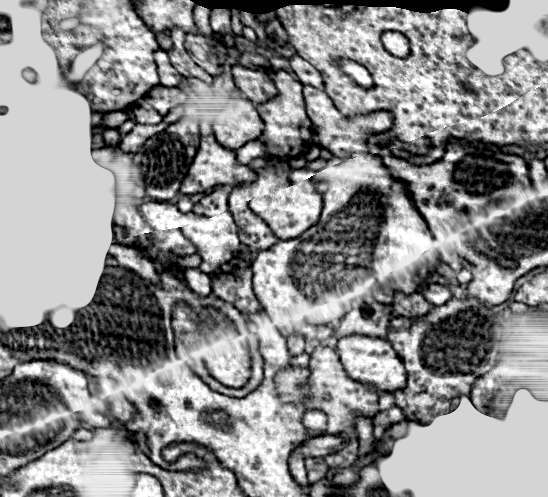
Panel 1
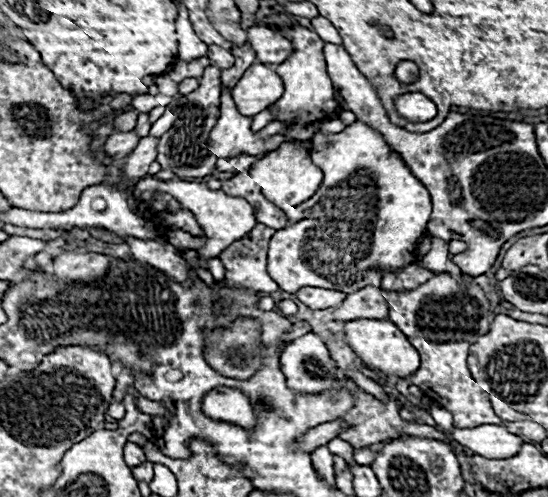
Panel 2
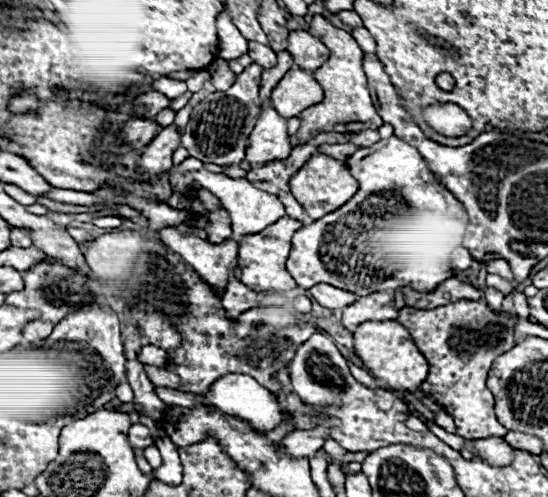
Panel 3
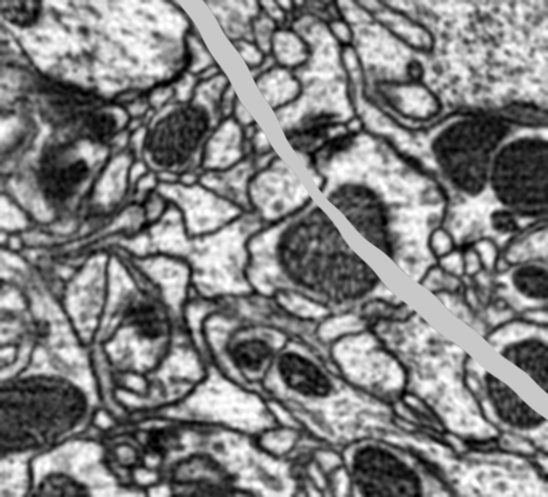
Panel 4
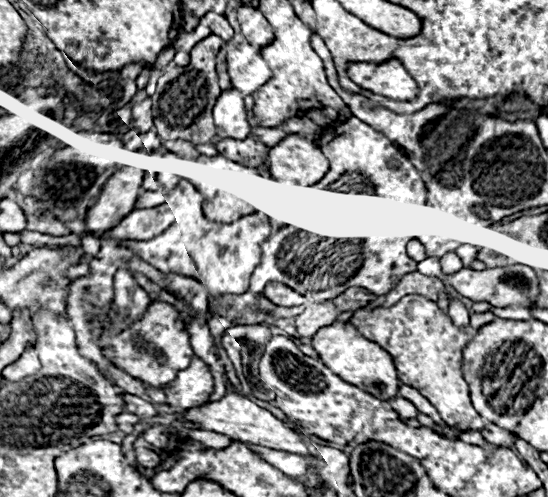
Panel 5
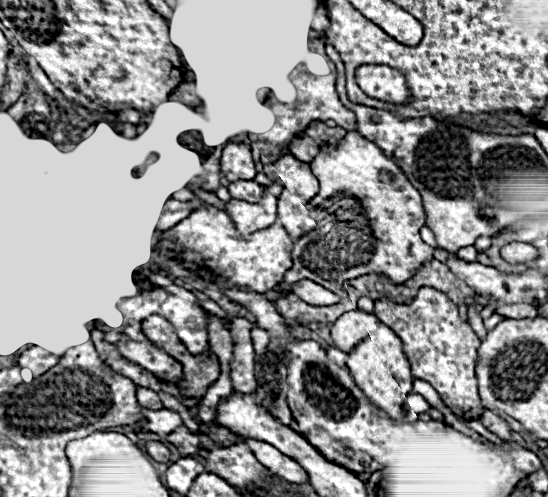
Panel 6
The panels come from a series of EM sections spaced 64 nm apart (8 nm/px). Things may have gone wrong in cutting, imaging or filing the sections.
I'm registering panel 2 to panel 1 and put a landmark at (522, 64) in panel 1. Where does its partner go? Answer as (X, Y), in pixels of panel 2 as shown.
(546, 20)

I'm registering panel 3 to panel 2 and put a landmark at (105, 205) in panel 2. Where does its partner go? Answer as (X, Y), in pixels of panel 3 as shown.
(133, 189)

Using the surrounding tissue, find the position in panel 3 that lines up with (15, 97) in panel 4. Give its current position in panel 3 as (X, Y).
(58, 74)

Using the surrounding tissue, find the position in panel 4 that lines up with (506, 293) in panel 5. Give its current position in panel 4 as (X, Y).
(520, 293)

